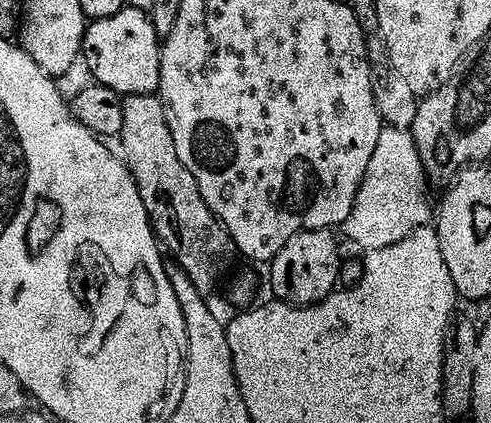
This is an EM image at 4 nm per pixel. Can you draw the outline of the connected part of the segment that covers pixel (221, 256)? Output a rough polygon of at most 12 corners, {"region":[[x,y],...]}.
{"region":[[124,97],[121,158],[204,296],[235,241],[181,164],[163,99]]}

